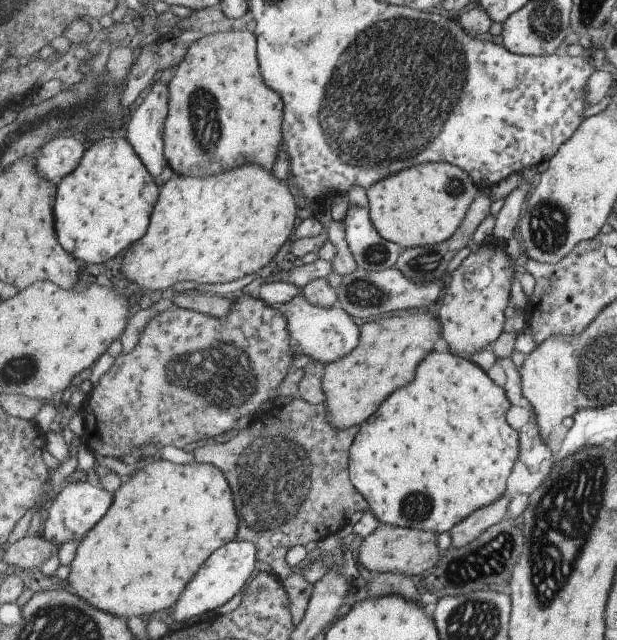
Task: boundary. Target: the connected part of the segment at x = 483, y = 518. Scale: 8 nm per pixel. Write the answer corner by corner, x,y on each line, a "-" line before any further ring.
503,495
495,503
481,507
481,509
471,513
470,517
459,523
458,526
450,529
452,547
465,547
473,543
477,537
483,535
483,531
493,525
497,525
509,513
509,505
514,497

